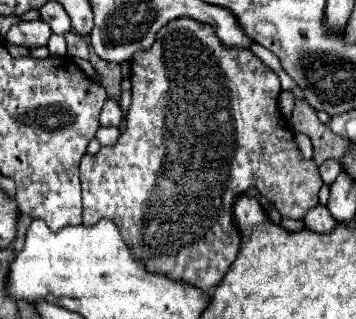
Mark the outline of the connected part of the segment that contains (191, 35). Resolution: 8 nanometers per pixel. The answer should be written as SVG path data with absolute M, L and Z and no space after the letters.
M191 18L171 20L157 32L155 44L149 50L135 52L135 56L131 58L131 82L133 82L131 106L125 116L127 130L119 136L115 146L111 146L111 148L103 146L95 156L85 154L81 160L79 172L81 172L81 186L83 186L83 224L93 226L101 218L111 218L117 224L117 228L121 230L125 244L129 244L131 254L139 262L143 262L143 266L149 272L169 276L171 280L179 280L179 282L191 284L193 288L197 288L201 292L209 292L211 288L215 288L221 282L221 278L229 270L229 266L235 260L237 250L239 250L239 232L233 224L233 204L237 202L239 196L243 196L251 190L257 190L259 196L265 196L279 210L279 214L285 218L303 218L311 208L315 208L315 204L319 204L317 194L321 188L319 182L323 182L323 180L319 176L317 164L313 160L303 160L287 120L277 110L281 82L279 82L277 74L267 64L263 64L251 50L225 48L209 24L199 24L197 20L191 20Z

